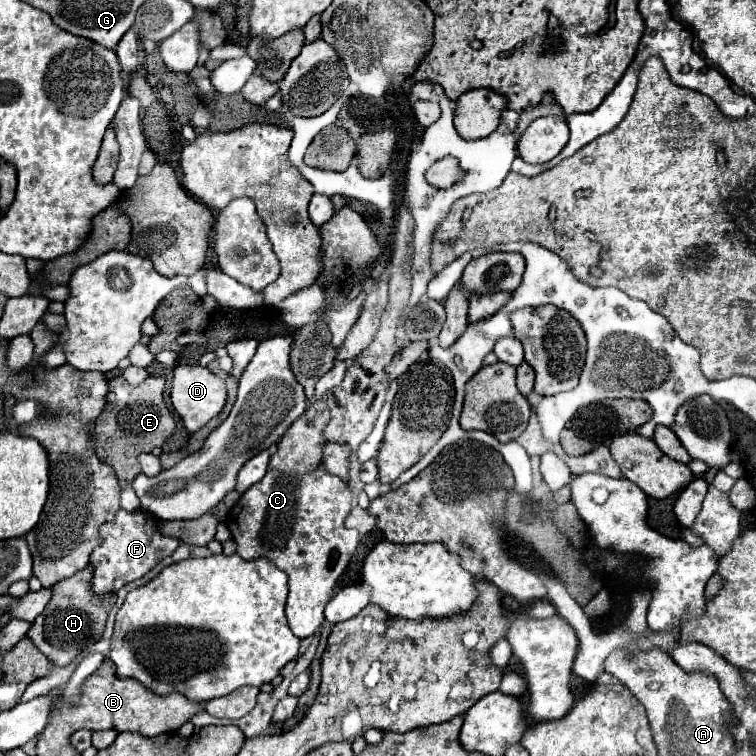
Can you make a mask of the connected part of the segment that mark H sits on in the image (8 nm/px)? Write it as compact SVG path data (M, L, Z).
M88 564L84 570L80 570L74 576L52 586L52 598L46 604L44 612L30 626L28 638L56 666L66 666L80 652L84 652L90 644L94 644L102 638L104 624L106 624L112 604L114 604L112 594L98 596L92 592L92 564Z

